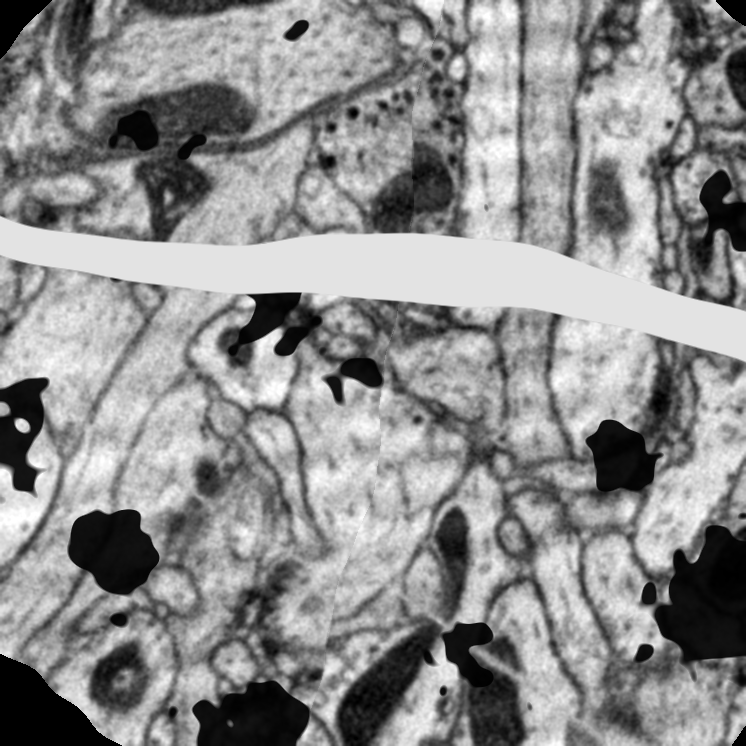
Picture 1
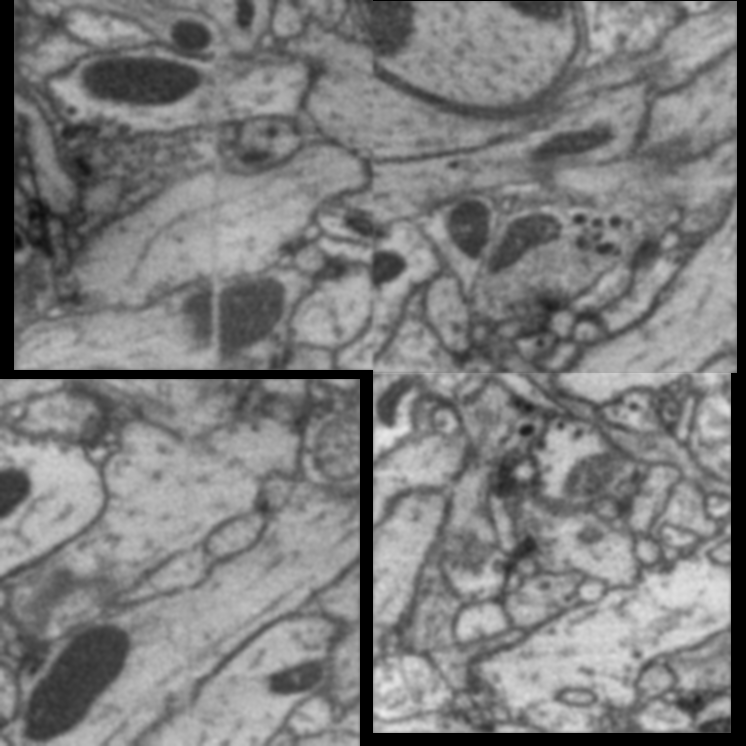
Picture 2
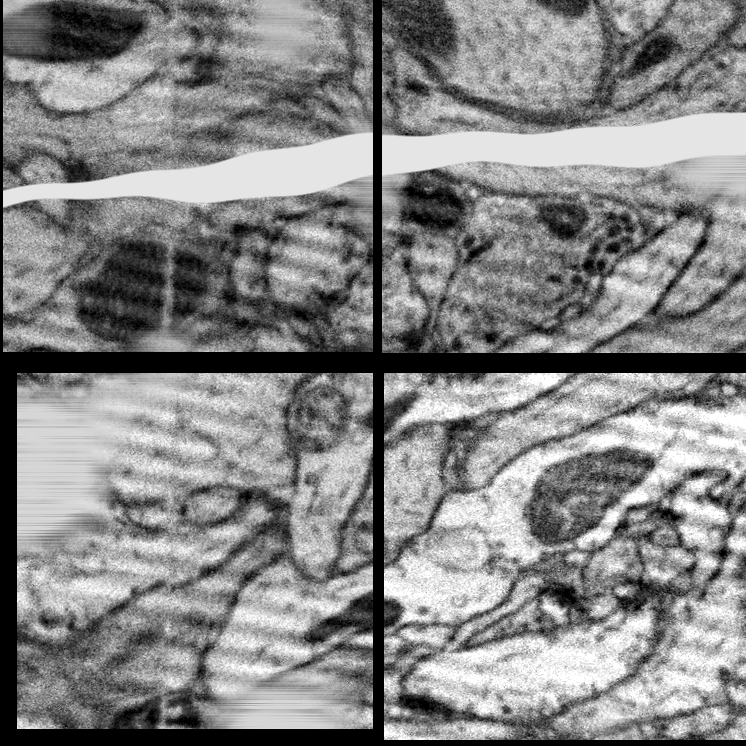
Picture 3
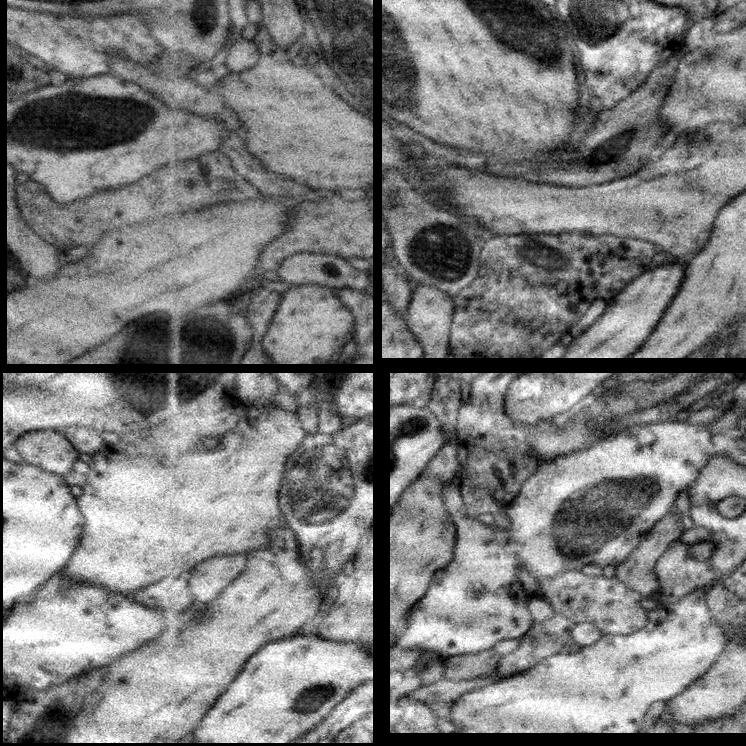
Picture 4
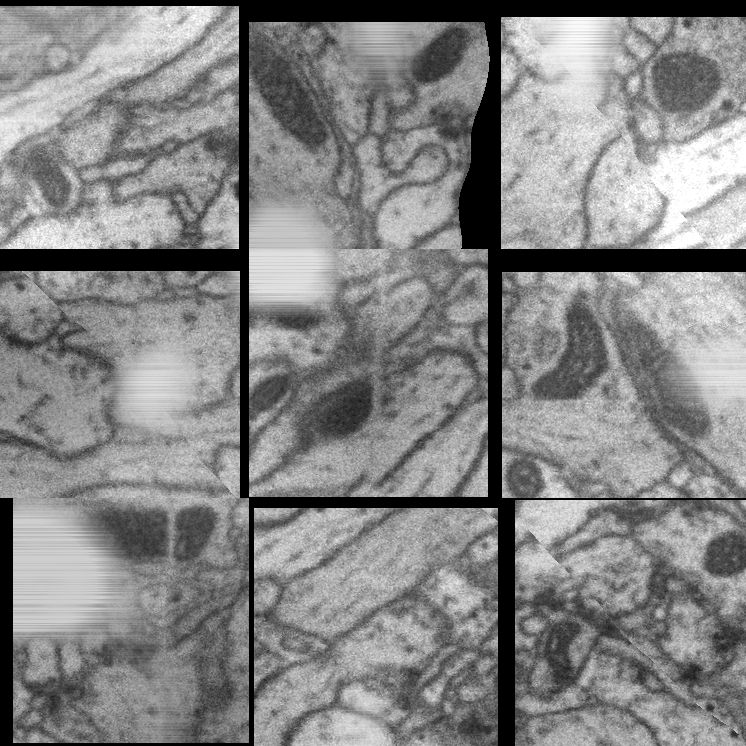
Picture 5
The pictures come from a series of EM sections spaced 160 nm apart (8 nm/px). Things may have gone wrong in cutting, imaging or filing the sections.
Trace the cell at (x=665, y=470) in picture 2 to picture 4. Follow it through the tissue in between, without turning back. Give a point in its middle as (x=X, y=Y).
(x=640, y=571)

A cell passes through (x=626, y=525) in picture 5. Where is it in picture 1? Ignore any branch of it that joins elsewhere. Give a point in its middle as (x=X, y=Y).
(x=670, y=222)

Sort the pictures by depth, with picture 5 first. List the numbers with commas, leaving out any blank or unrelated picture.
5, 1, 3, 4, 2

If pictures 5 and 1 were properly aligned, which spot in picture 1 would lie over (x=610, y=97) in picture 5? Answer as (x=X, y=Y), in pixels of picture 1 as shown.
(x=366, y=339)

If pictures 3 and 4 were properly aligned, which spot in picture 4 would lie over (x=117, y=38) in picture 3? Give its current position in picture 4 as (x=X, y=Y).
(x=114, y=130)

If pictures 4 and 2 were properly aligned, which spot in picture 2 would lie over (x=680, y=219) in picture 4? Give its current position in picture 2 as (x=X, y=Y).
(x=696, y=194)

